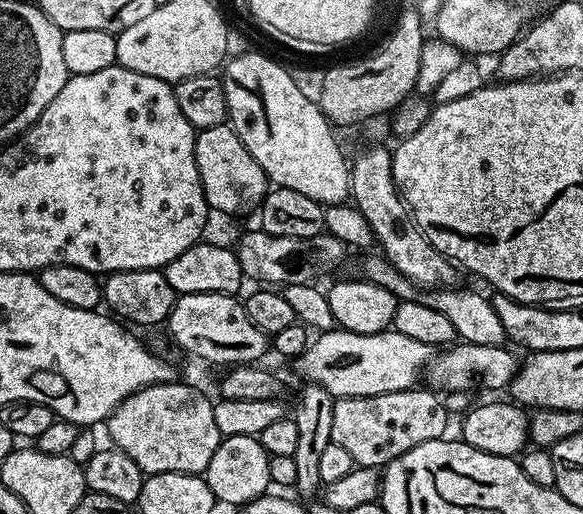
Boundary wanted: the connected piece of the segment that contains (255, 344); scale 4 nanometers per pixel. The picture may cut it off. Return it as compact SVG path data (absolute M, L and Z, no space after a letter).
M191 293L178 295L177 304L167 320L169 335L189 355L206 359L209 363L225 365L253 365L267 351L267 337L247 317L245 304L237 295L223 293Z

